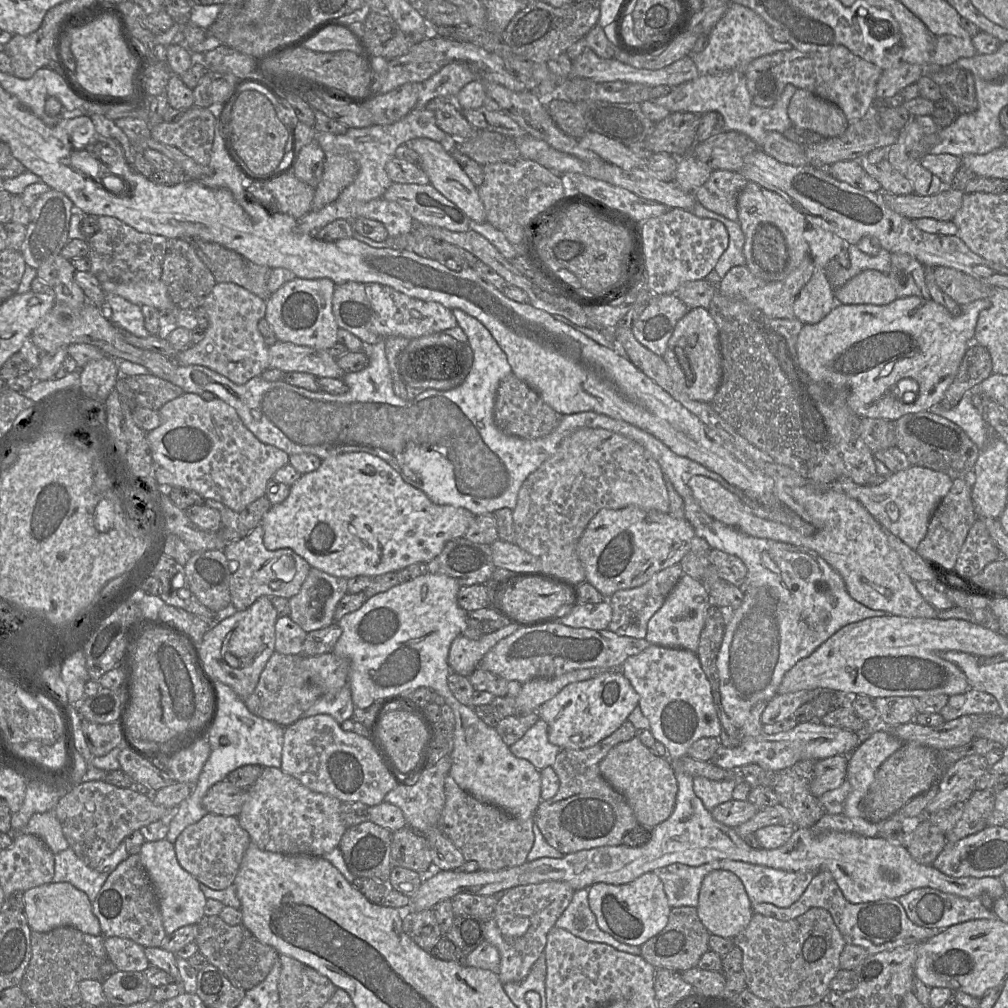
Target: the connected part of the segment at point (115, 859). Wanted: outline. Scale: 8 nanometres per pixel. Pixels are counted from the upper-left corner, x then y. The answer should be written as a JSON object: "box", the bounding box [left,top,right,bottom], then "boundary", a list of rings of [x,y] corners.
{"box":[53,840,129,903],"boundary":[[[123,840],[118,848],[106,857],[98,867],[90,868],[69,847],[54,856],[55,870],[53,882],[68,882],[72,884],[86,893],[92,903],[108,876],[129,856]]]}

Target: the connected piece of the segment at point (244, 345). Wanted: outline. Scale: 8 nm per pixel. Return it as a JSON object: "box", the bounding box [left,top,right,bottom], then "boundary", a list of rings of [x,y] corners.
{"box":[174,283,269,385],"boundary":[[[216,283],[204,300],[202,307],[209,317],[206,334],[198,344],[190,345],[187,349],[178,352],[174,357],[178,365],[201,365],[227,377],[232,382],[243,385],[250,379],[260,376],[269,367],[269,346],[265,343],[258,323],[266,314],[266,301],[233,283]]]}

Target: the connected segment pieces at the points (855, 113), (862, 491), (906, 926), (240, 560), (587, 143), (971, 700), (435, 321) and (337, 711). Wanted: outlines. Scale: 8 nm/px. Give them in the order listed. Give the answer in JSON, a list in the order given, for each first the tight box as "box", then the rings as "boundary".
[{"box":[744,45,883,123],"boundary":[[[843,45],[829,50],[778,51],[753,60],[744,70],[746,84],[752,101],[759,107],[772,107],[785,87],[792,84],[835,103],[849,123],[870,115],[876,109],[876,87],[883,70],[877,65],[853,54]]]},{"box":[829,466,952,550],"boundary":[[[910,466],[879,479],[872,485],[861,485],[852,479],[843,477],[831,483],[829,490],[839,490],[859,501],[875,520],[911,549],[916,550],[927,534],[929,521],[945,495],[952,486],[952,479],[945,473],[929,468]]]},{"box":[751,871,944,955],"boundary":[[[829,871],[818,872],[800,898],[789,907],[780,908],[771,903],[753,903],[751,905],[754,913],[782,921],[795,919],[810,908],[823,908],[831,914],[846,944],[861,946],[870,955],[908,944],[920,944],[944,930],[924,928],[914,924],[908,918],[903,906],[894,898],[882,898],[862,903],[849,902]]]},{"box":[223,525,310,611],"boundary":[[[257,525],[242,539],[227,543],[223,552],[229,562],[231,605],[237,611],[245,610],[259,597],[290,599],[299,593],[310,571],[310,564],[289,548],[268,550],[263,543],[263,527]]]},{"box":[578,131,646,169],"boundary":[[[588,131],[578,141],[581,147],[622,169],[642,167],[646,161],[636,156],[628,146],[594,131]]]},{"box":[939,688,1000,722],"boundary":[[[969,688],[962,694],[950,696],[939,714],[948,722],[972,714],[1000,715],[1000,706],[991,694]]]},{"box":[332,282,458,346],"boundary":[[[346,282],[336,285],[332,299],[332,312],[338,328],[357,336],[364,346],[395,336],[416,339],[458,325],[452,310],[443,305],[409,297],[379,283]]]},{"box":[302,685,355,723],"boundary":[[[349,685],[343,686],[336,694],[324,694],[317,699],[303,714],[302,717],[317,714],[328,714],[337,723],[352,718],[355,709]]]}]

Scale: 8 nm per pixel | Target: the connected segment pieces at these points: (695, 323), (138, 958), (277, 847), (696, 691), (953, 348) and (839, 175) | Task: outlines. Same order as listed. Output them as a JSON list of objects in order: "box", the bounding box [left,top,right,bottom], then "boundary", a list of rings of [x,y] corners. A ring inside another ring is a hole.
[{"box":[663,309,722,403],"boundary":[[[690,309],[676,324],[663,355],[676,385],[691,399],[710,403],[722,382],[719,331],[708,309]]]},{"box":[104,936,150,972],"boundary":[[[112,936],[104,941],[108,960],[119,971],[143,972],[150,966],[145,955],[145,947],[131,939]]]},{"box":[237,767,347,857],"boundary":[[[263,767],[258,780],[247,789],[247,800],[237,818],[241,827],[248,832],[251,842],[261,850],[321,857],[339,847],[342,835],[347,829],[340,817],[341,803],[337,798],[310,790],[280,768]]]},{"box":[620,645,721,761],"boundary":[[[650,645],[639,654],[628,657],[620,670],[639,694],[639,707],[649,720],[650,731],[654,738],[667,748],[670,761],[678,761],[688,755],[689,748],[700,738],[720,736],[721,723],[712,697],[711,685],[696,653],[683,648]]]},{"box":[796,296,990,422],"boundary":[[[918,296],[897,298],[887,305],[837,303],[819,323],[806,324],[801,329],[796,343],[798,363],[812,381],[844,392],[849,407],[859,417],[894,422],[905,414],[928,411],[940,404],[973,342],[980,312],[990,305],[988,298],[979,299],[962,307],[960,315],[952,316],[932,299]],[[902,379],[912,379],[918,384],[918,394],[912,403],[902,403],[893,396],[894,386]]]},{"box":[826,160,881,193],"boundary":[[[842,160],[826,167],[827,172],[835,179],[866,192],[881,193],[880,183],[871,177],[861,166],[859,160]]]}]

